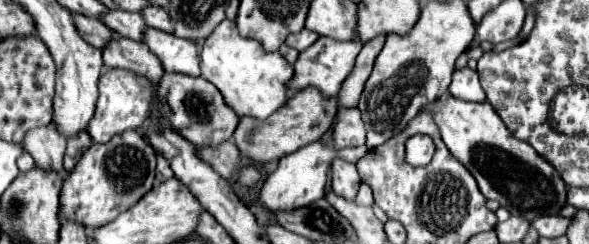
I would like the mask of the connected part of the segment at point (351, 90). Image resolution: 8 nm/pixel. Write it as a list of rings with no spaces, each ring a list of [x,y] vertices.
[[[380,35],[378,39],[372,39],[372,41],[364,43],[362,51],[360,51],[358,57],[356,57],[354,69],[350,71],[350,75],[346,77],[346,81],[342,83],[342,89],[340,89],[340,93],[338,93],[340,107],[356,107],[356,105],[358,105],[360,93],[362,93],[362,89],[364,89],[366,79],[370,77],[374,59],[376,59],[376,55],[380,53],[382,45],[384,45],[384,37],[382,37],[382,35]]]

